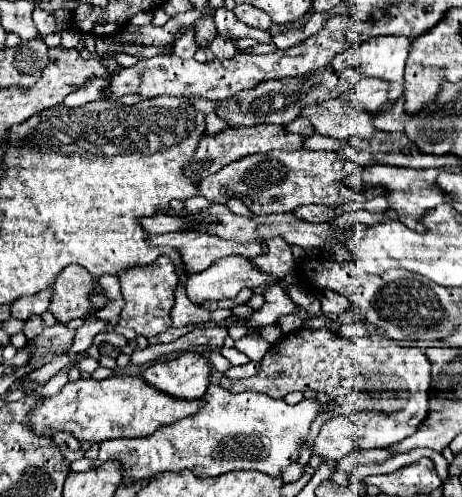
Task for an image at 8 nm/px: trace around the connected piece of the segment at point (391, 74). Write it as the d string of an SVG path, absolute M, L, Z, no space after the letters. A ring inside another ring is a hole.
M391 35L373 37L359 47L359 55L361 55L359 73L363 77L375 77L375 79L387 81L391 85L389 103L395 103L403 95L403 69L409 55L409 37L391 37Z

